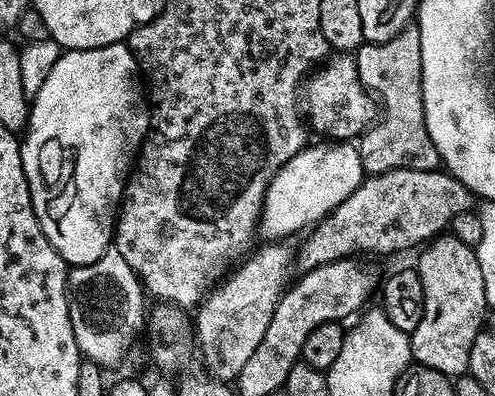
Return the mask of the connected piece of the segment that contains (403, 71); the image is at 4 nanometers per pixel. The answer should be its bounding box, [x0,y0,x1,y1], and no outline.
[355,24,441,176]

